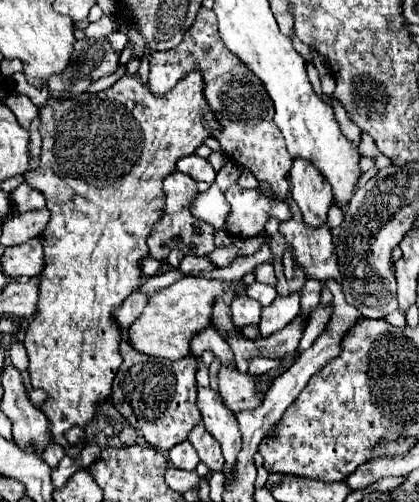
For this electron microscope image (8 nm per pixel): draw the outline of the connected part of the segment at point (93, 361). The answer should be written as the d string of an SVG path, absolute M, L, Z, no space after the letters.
M189 72L165 96L151 94L135 74L119 78L111 88L97 94L85 92L67 100L49 98L39 108L39 120L43 138L39 168L29 170L23 178L45 196L51 220L39 236L45 248L45 268L39 274L37 310L23 342L29 354L31 388L47 392L47 400L39 410L49 420L49 434L53 442L65 448L69 458L77 458L83 442L71 446L65 432L91 422L97 416L97 406L111 396L111 384L121 366L121 326L115 322L113 312L141 286L139 262L147 256L145 240L163 216L163 178L175 172L179 158L191 156L213 134L203 128L203 122L209 122L213 128L217 124L203 98L203 78L199 72Z

